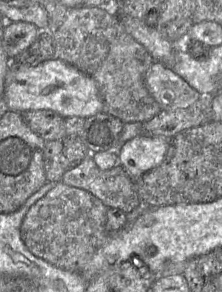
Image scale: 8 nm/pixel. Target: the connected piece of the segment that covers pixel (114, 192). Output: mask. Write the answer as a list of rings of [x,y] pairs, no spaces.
[[[92,154],[79,165],[68,168],[61,181],[67,186],[87,191],[108,208],[119,209],[125,214],[140,205],[135,180],[124,168],[118,164],[110,170],[100,170]]]

